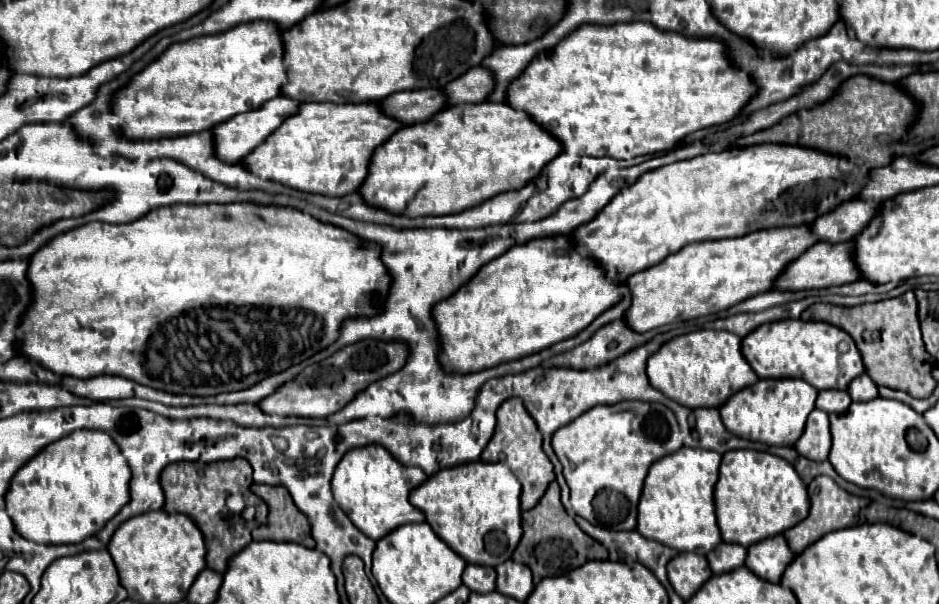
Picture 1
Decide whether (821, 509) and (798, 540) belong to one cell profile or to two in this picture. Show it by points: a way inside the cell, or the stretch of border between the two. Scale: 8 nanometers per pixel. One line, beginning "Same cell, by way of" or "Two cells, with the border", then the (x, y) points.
Same cell, by way of (801, 542)

